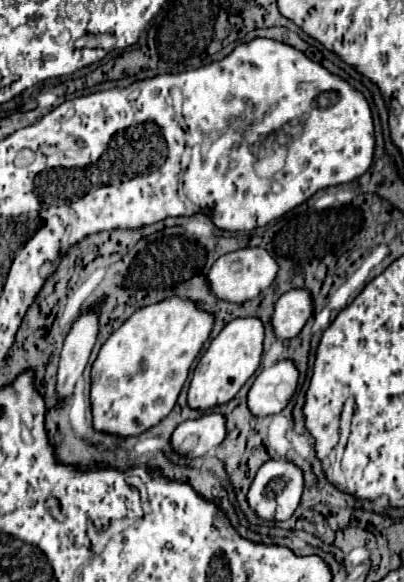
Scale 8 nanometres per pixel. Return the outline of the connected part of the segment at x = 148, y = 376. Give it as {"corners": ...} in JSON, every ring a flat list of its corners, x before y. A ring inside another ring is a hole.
{"corners":[[177,296,139,308,109,336,91,366,93,428,129,438,143,434,167,418,211,328,211,314,203,312,195,302]]}

